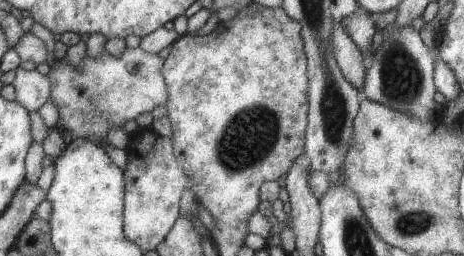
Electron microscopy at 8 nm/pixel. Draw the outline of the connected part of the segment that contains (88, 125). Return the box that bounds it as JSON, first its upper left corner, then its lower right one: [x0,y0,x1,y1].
[47,48,169,142]

